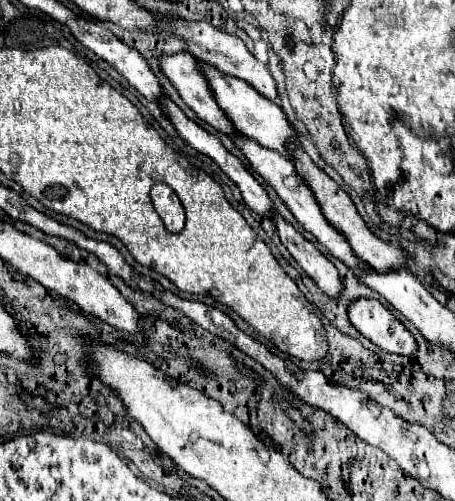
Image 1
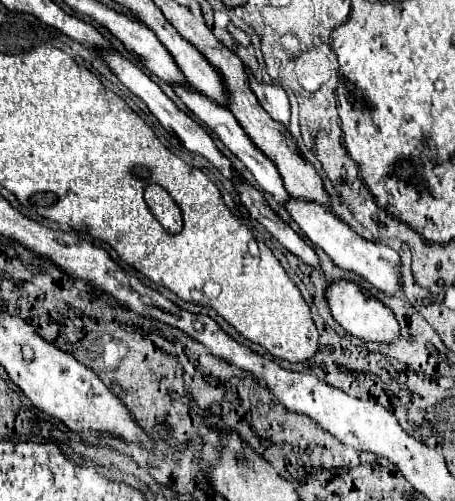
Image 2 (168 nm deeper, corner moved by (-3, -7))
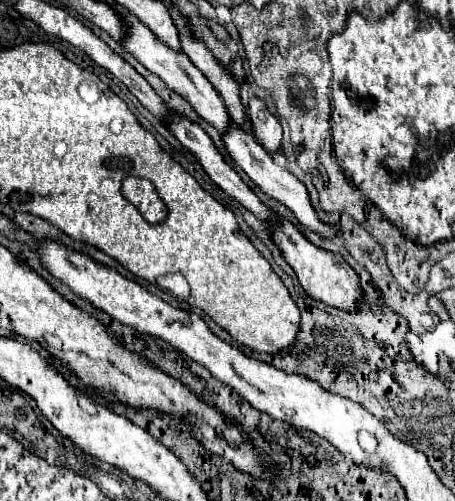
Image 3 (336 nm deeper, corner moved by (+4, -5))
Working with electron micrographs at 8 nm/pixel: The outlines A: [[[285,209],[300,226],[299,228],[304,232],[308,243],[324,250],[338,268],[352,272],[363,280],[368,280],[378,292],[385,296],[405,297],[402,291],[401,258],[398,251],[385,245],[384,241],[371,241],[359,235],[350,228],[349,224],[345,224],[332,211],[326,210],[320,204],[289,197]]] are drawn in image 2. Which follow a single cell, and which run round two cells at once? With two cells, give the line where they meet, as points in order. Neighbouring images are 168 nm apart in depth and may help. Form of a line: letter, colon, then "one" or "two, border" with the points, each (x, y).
A: one

